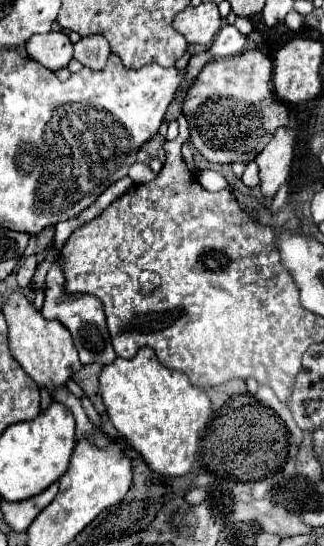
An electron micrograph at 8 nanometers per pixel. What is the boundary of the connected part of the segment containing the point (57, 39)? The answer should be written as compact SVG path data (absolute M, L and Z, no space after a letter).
M63 31L33 35L25 47L29 57L33 57L35 61L39 61L43 67L51 71L65 69L73 59L73 43Z

